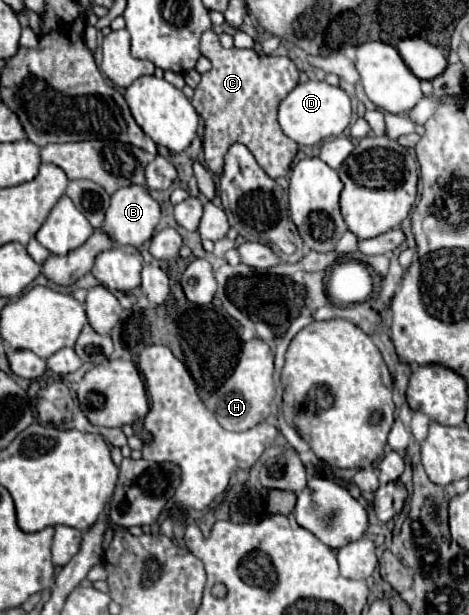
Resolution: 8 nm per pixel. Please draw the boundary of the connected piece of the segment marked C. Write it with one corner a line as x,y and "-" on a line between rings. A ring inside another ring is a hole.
206,31
202,35
200,53
212,63
212,69
202,75
202,81
194,91
192,105
204,119
204,129
206,129
204,131
204,155
206,155
208,169
214,175
222,175
226,151
230,149
230,145
242,143
250,149
250,153
256,157
258,165
266,171
268,177
272,177
272,179
284,177
290,171
290,165
292,165
292,159
298,151
298,145
282,133
278,119
276,119
276,111
278,111
280,101
298,85
300,73
298,73
296,65
288,57
272,57
272,55
258,57
252,49
236,49
236,47
224,49
214,31

